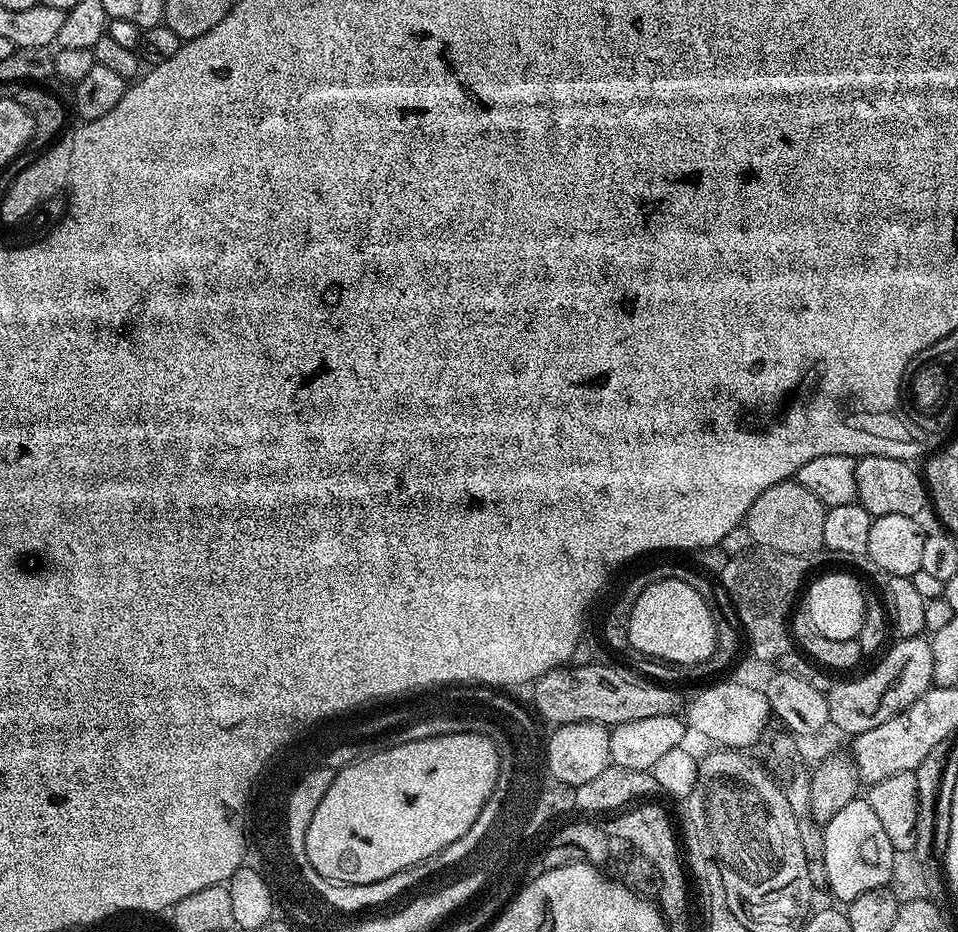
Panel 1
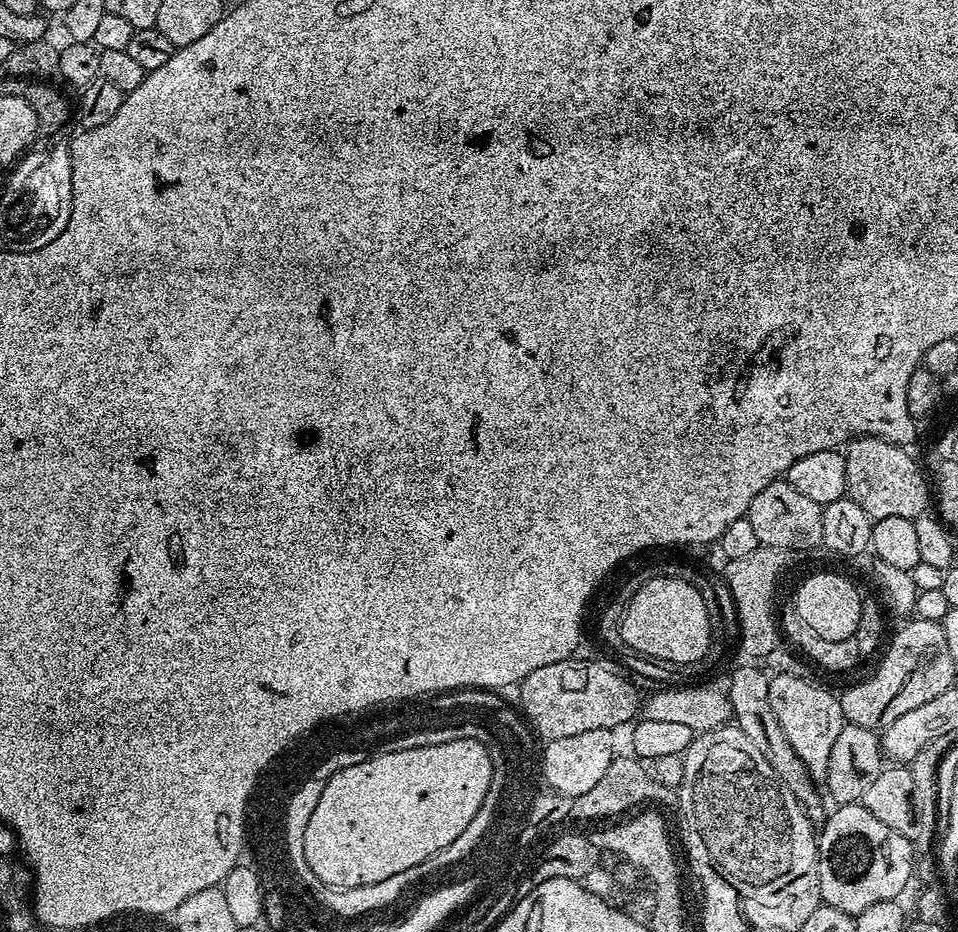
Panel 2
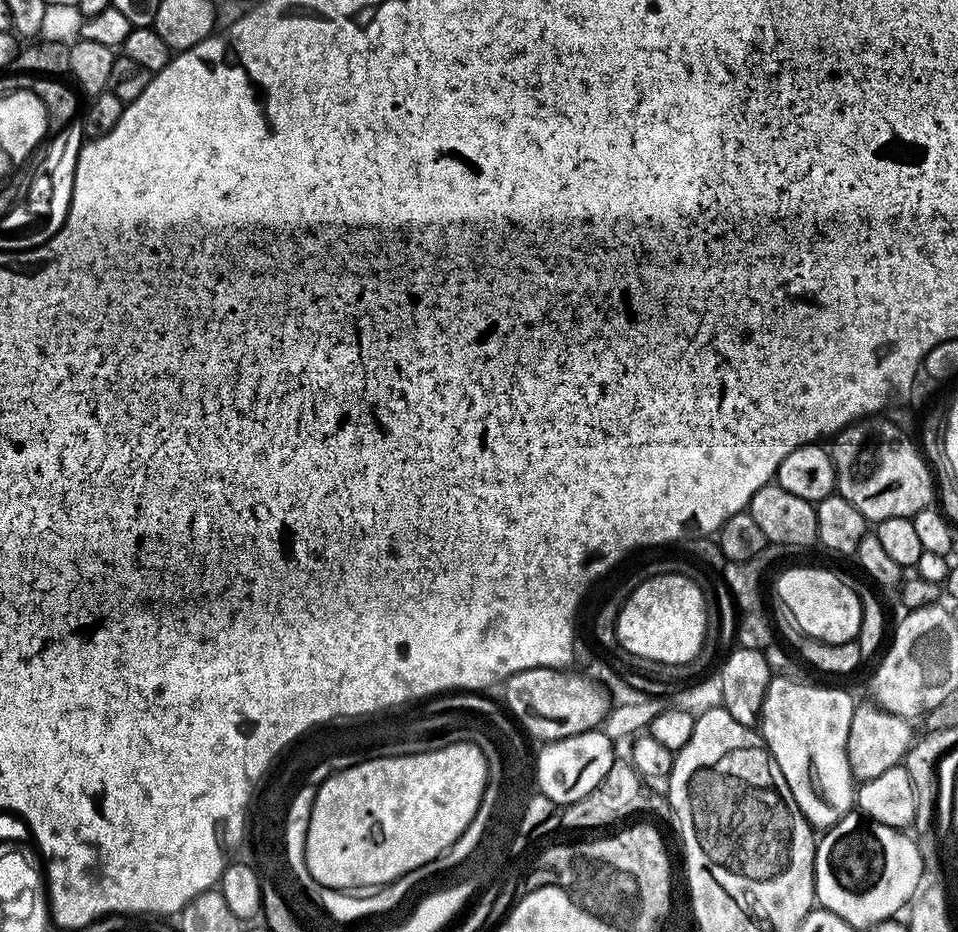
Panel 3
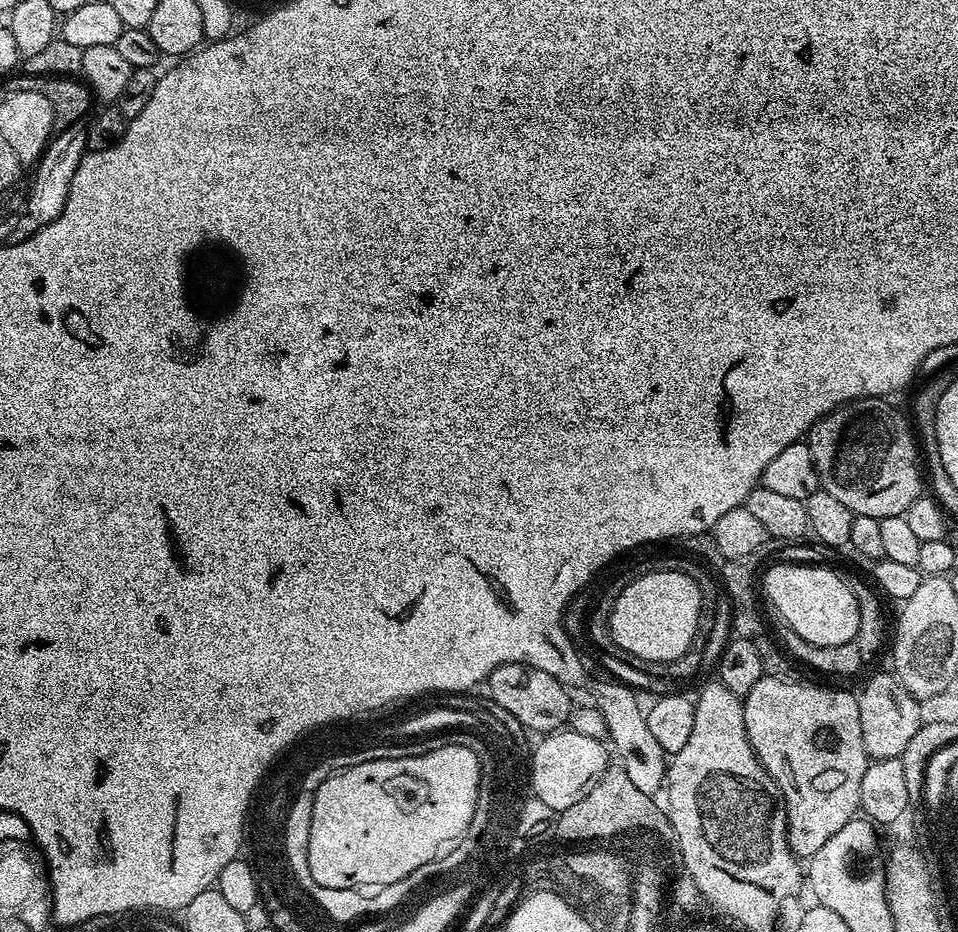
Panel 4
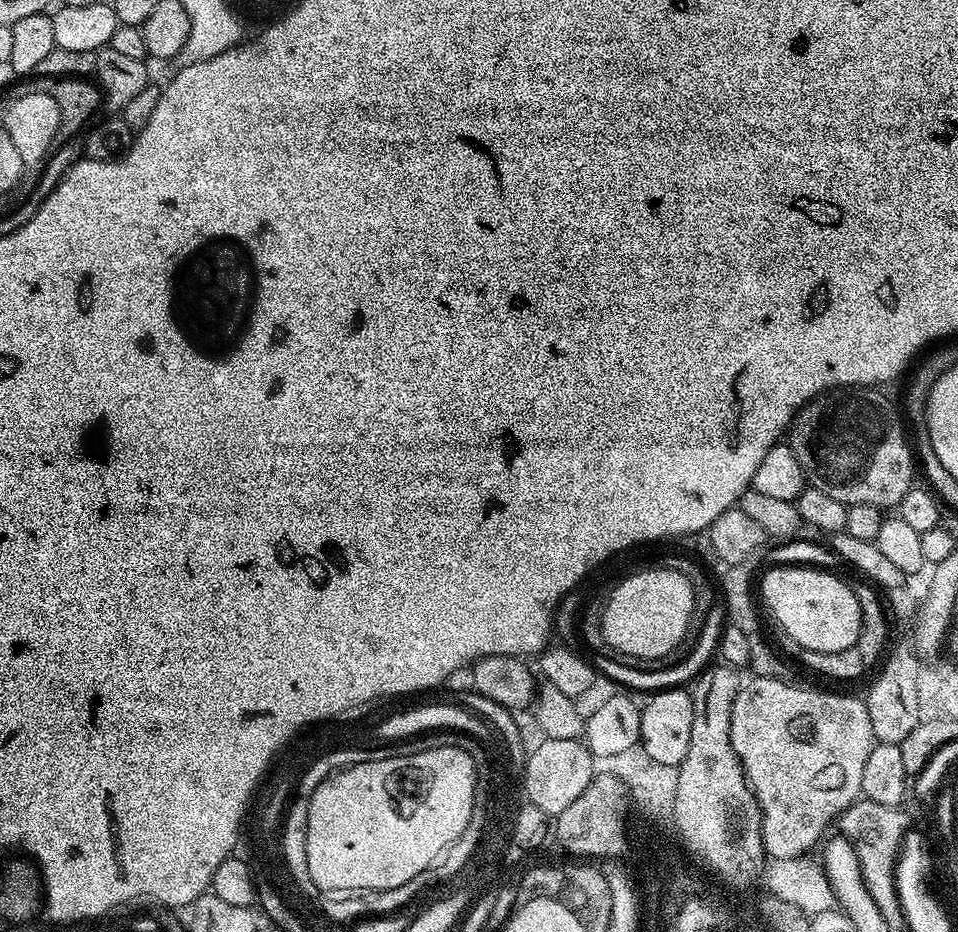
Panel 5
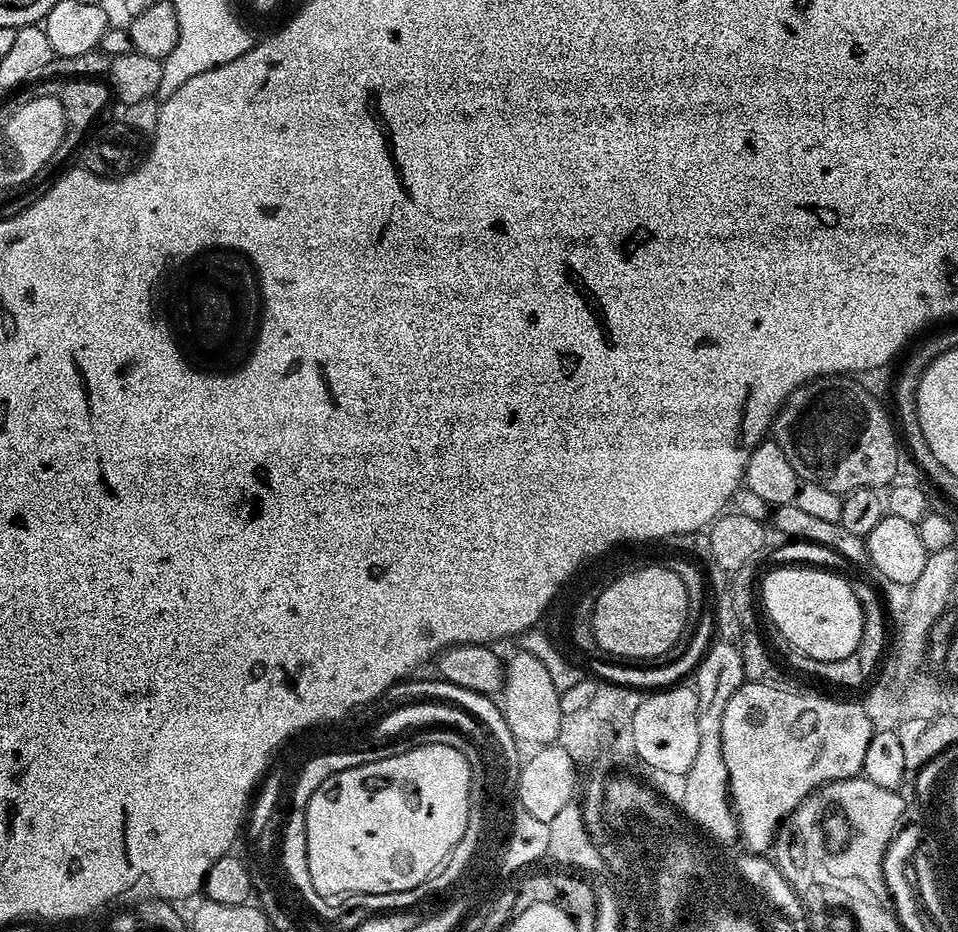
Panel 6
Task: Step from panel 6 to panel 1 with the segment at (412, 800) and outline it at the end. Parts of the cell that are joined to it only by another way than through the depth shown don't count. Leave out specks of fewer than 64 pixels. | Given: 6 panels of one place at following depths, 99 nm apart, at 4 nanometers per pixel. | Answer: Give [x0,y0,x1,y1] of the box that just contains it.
[305,733,500,884]

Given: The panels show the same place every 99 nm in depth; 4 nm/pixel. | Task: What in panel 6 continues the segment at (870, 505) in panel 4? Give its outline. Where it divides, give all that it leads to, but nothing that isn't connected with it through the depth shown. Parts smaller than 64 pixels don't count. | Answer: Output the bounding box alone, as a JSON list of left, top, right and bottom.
[771,374,901,494]

